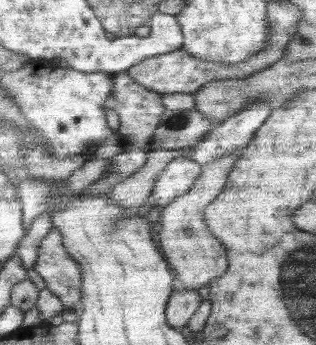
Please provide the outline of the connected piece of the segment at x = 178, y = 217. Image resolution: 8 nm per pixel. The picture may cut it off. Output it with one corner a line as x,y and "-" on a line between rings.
241,149
229,152
221,158
215,158
215,162
201,165
201,176
195,180
195,184
183,196
173,199
162,208
157,239
161,242
169,266
176,271
176,282
180,291
197,291
197,288
209,284
213,278
225,274
227,270
225,250
217,242
216,235
209,230
207,220
203,216
207,206
216,200
227,184
231,166
238,162
239,155

